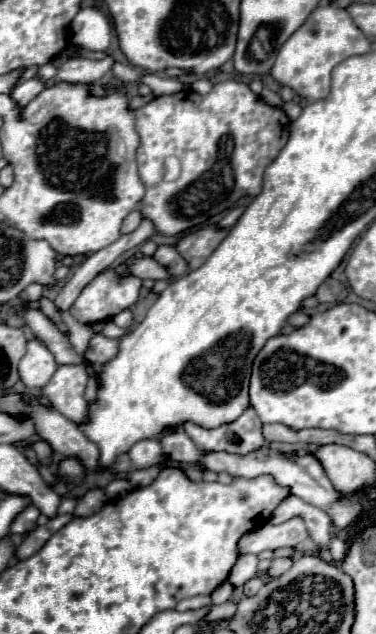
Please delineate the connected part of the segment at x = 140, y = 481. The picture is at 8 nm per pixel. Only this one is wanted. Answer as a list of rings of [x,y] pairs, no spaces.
[[[152,466],[152,468],[146,468],[146,470],[134,470],[134,472],[130,472],[130,484],[134,488],[150,486],[150,482],[154,482],[158,472],[160,472],[160,466]]]

